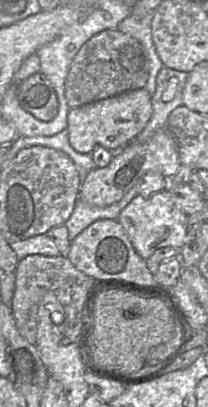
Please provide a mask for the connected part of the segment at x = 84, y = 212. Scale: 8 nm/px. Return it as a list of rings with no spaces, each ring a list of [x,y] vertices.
[[[138,182],[127,192],[127,197],[106,207],[98,207],[79,199],[76,200],[73,212],[69,219],[65,222],[68,229],[68,238],[72,241],[90,224],[100,219],[117,220],[120,212],[129,202],[139,195]]]

